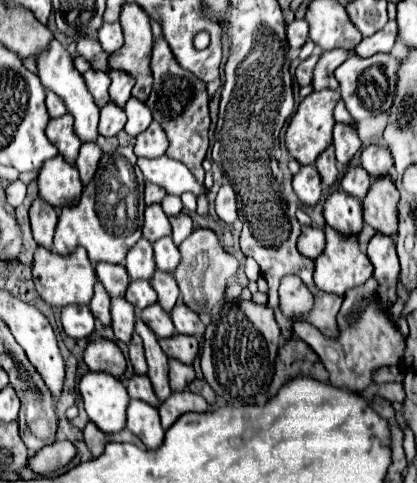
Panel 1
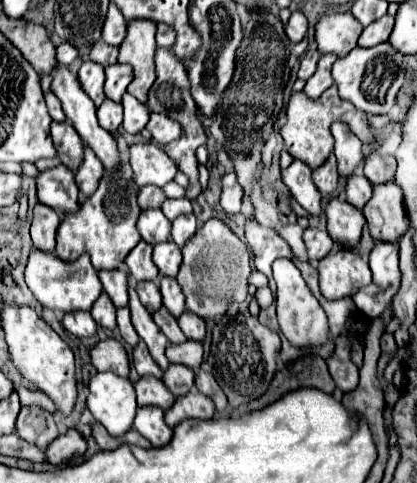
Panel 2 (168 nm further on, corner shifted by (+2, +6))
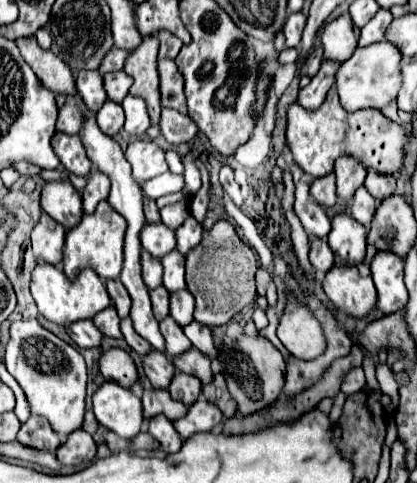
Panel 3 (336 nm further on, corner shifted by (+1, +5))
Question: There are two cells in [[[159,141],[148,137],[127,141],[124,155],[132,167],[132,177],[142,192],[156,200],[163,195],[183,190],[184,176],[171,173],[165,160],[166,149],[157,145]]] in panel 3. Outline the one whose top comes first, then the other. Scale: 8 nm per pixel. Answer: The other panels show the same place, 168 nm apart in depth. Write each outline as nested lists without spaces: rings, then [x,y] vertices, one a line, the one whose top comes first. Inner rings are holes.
[[[148,137],[127,141],[124,155],[132,167],[132,177],[139,186],[169,170],[165,160],[166,149],[157,145],[159,141]]]
[[[166,171],[161,175],[146,181],[142,185],[142,192],[151,199],[156,200],[163,195],[177,193],[183,190],[184,176],[182,174],[171,173]]]

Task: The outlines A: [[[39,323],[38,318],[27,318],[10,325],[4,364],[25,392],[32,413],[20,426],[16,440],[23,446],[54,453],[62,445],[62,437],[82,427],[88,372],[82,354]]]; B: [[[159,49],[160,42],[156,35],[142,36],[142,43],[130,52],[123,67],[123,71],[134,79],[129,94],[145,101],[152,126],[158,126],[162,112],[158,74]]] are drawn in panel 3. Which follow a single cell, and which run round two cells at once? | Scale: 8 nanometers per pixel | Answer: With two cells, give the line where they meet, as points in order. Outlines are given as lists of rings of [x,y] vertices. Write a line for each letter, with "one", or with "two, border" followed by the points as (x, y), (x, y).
A: two, border (32, 415), (36, 414), (44, 417), (61, 437)
B: one

